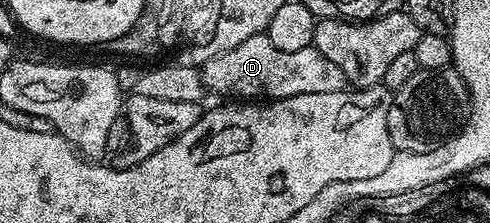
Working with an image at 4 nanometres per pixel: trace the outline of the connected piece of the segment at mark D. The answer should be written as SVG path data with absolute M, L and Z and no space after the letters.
M265 33L247 37L243 45L235 45L235 49L227 49L227 53L211 57L211 61L200 68L200 73L210 92L234 95L237 101L272 101L303 93L339 93L347 87L343 69L327 61L327 57L323 57L323 53L319 53L316 47L295 49L295 53L287 53L283 49L275 49Z

